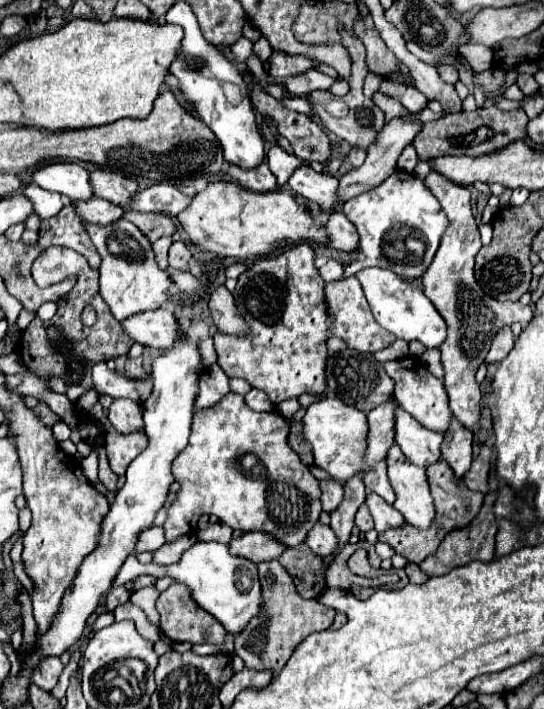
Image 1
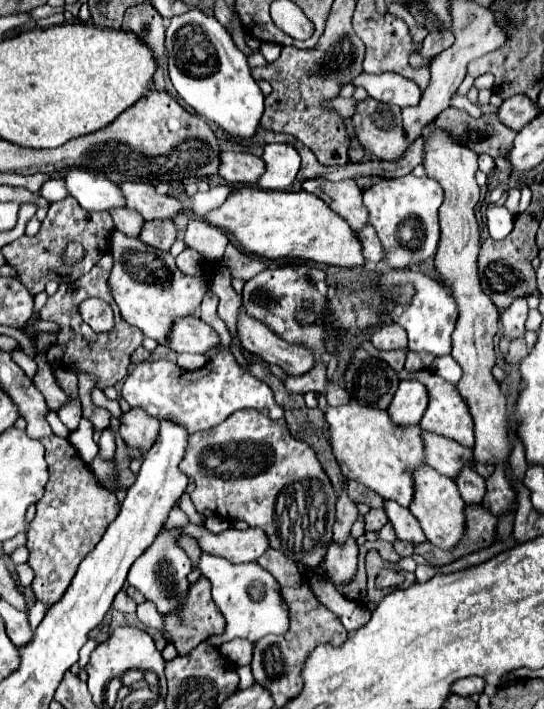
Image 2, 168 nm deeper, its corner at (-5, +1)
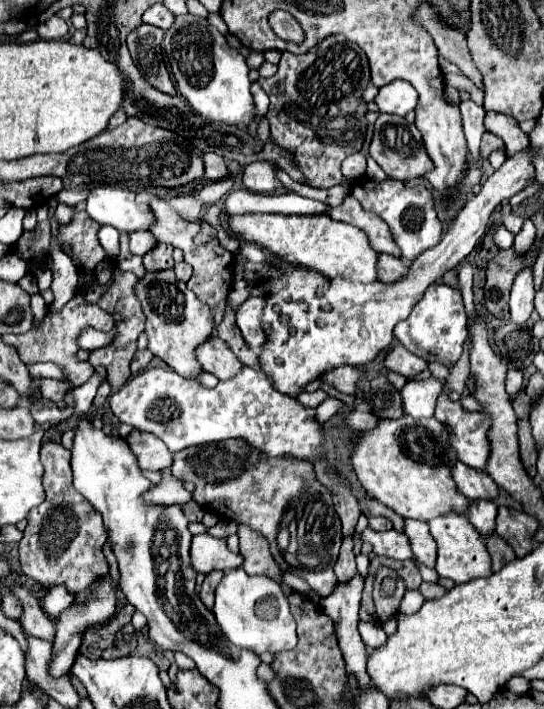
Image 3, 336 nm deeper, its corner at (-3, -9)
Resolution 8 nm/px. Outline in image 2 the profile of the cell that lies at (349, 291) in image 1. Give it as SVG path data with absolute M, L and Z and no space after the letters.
M390 323L390 325L380 325L376 329L372 329L372 343L376 349L384 349L384 351L392 351L392 349L408 349L408 339L406 333L400 325Z

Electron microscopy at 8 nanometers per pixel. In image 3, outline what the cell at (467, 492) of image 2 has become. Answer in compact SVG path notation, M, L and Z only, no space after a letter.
M472 499L466 515L470 519L470 523L480 531L480 535L488 535L490 531L494 531L494 519L496 519L496 505L492 501L486 499Z

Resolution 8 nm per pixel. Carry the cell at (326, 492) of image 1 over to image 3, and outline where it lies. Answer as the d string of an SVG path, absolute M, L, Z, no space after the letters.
M352 535L344 537L344 539L342 539L342 549L340 549L338 561L336 561L336 565L334 565L334 573L336 573L338 581L348 581L350 577L356 575L356 561L354 561L352 547L354 547Z

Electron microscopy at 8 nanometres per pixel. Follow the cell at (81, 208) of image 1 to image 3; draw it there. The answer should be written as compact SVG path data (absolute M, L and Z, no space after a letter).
M142 229L128 233L128 239L130 239L130 251L134 255L144 255L156 243L154 235L150 235L150 231L142 231Z

